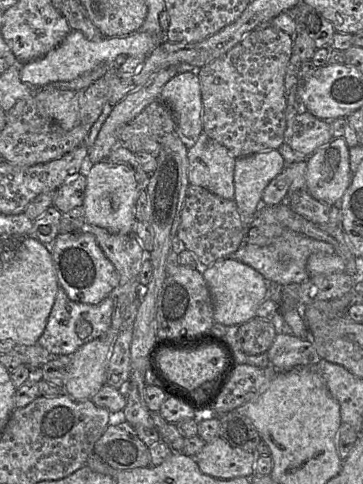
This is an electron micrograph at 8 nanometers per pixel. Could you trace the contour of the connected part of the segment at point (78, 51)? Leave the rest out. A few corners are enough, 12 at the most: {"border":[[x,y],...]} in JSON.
{"border":[[71,30],[60,45],[24,63],[36,91],[71,81],[120,56],[148,56],[160,43],[144,31],[87,38]]}

